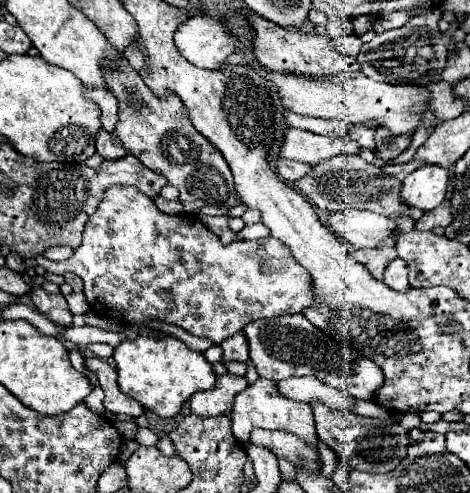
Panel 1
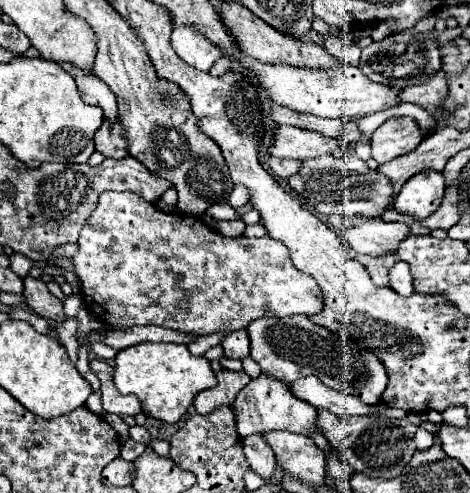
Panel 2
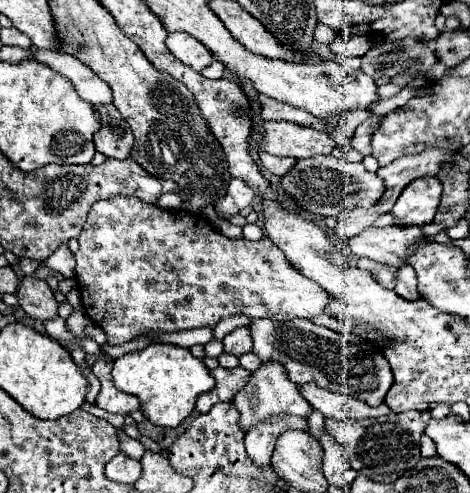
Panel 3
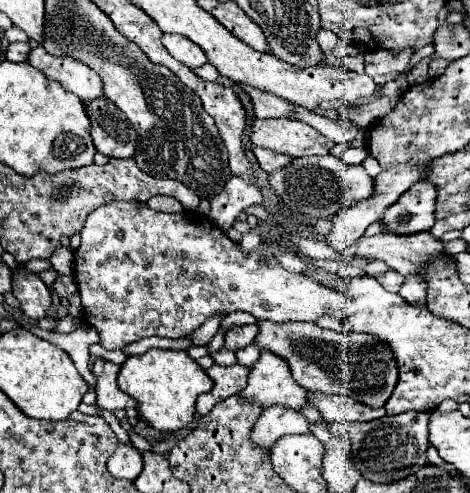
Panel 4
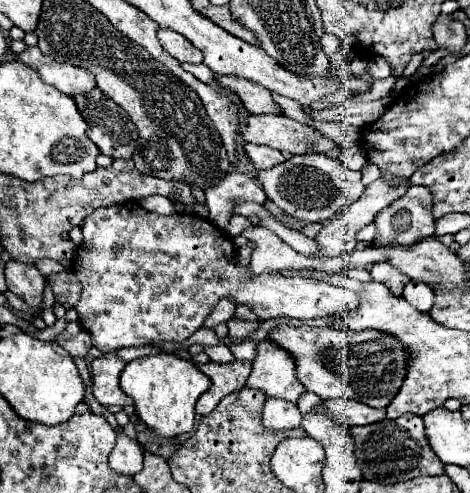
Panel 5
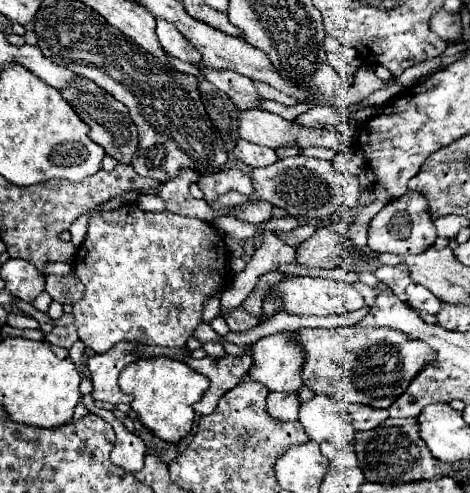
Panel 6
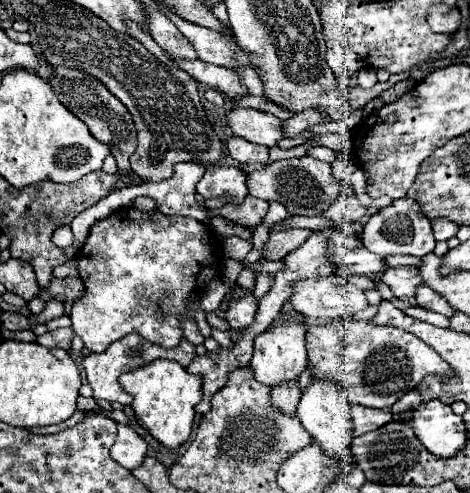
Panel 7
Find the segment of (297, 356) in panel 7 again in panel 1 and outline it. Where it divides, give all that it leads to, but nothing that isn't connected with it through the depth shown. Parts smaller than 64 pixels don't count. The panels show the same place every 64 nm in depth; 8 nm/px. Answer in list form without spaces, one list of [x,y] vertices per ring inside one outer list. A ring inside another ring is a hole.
[[[258,378],[244,392],[240,392],[236,396],[236,402],[234,402],[234,408],[232,408],[232,432],[240,443],[248,443],[254,428],[292,432],[292,434],[304,438],[312,446],[316,446],[316,442],[318,442],[312,406],[308,406],[306,402],[296,402],[296,400],[282,396],[276,388],[276,382],[266,380],[266,378]]]

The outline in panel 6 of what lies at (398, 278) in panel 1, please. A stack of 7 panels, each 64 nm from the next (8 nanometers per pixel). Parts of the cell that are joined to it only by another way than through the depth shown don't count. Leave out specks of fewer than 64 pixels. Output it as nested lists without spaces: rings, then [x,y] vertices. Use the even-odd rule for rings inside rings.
[[[410,284],[406,294],[408,294],[408,302],[414,310],[426,310],[426,312],[432,312],[432,314],[442,310],[440,298],[436,298],[428,288],[424,288],[420,284]]]

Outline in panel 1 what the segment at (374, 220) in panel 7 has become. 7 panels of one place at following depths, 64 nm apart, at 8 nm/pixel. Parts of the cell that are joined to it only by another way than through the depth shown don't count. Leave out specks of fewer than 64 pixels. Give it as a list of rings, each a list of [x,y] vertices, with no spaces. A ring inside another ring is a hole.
[[[426,164],[424,168],[412,172],[412,176],[404,178],[400,200],[404,200],[406,206],[430,212],[444,200],[446,184],[448,172],[444,168],[436,168],[434,164]]]

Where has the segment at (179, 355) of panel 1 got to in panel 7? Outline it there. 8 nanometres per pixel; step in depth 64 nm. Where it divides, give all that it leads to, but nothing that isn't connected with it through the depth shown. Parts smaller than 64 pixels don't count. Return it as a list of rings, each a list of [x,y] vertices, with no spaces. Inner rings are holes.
[[[154,360],[152,364],[146,364],[144,368],[136,368],[128,374],[120,376],[120,386],[134,398],[132,400],[132,410],[138,420],[138,424],[154,436],[162,446],[166,448],[178,448],[184,444],[192,432],[192,422],[194,422],[194,406],[200,402],[200,376],[192,376],[182,368],[178,362],[172,360]]]

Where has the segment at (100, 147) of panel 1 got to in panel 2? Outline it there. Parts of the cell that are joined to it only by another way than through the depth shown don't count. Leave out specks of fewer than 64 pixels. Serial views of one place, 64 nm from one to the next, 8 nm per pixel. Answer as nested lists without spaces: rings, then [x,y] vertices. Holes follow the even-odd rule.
[[[104,118],[102,128],[94,134],[94,144],[100,154],[106,158],[126,158],[128,156],[128,140],[124,138],[124,126],[120,120],[110,122]]]

